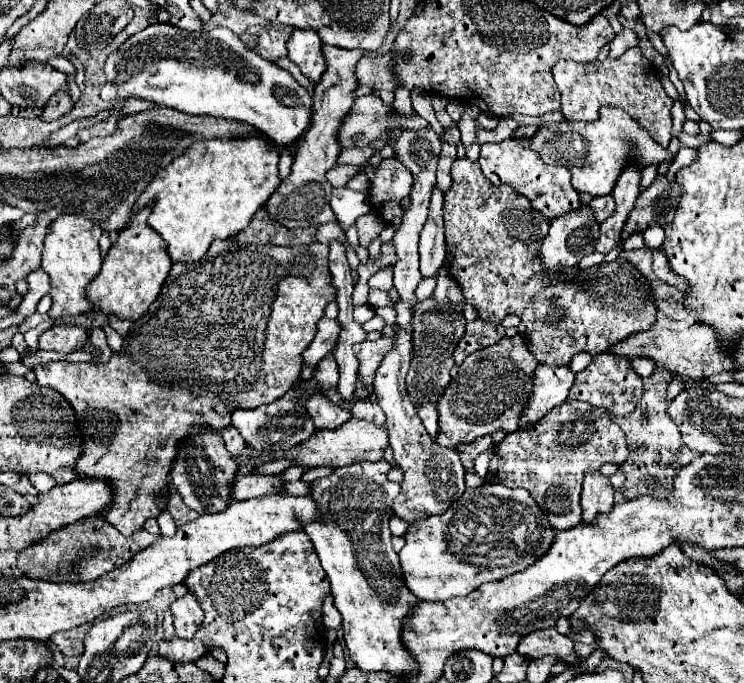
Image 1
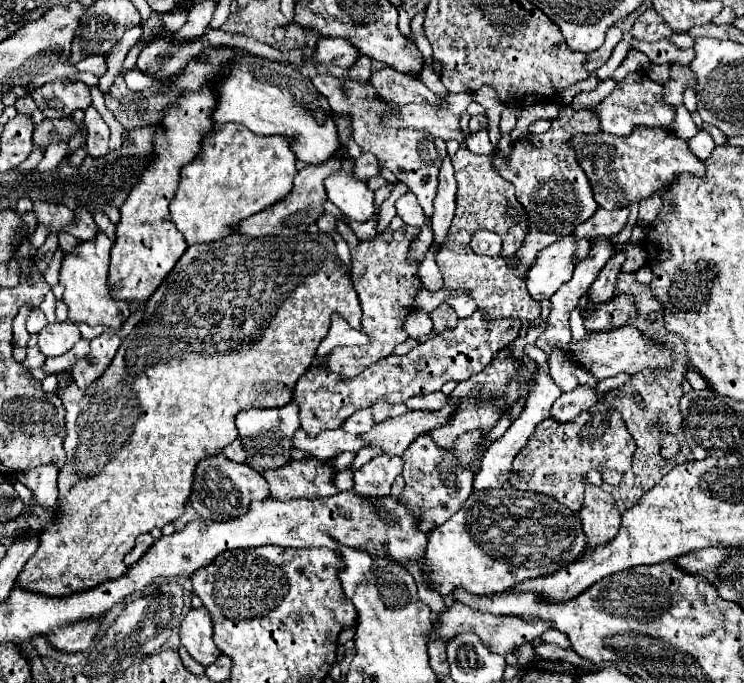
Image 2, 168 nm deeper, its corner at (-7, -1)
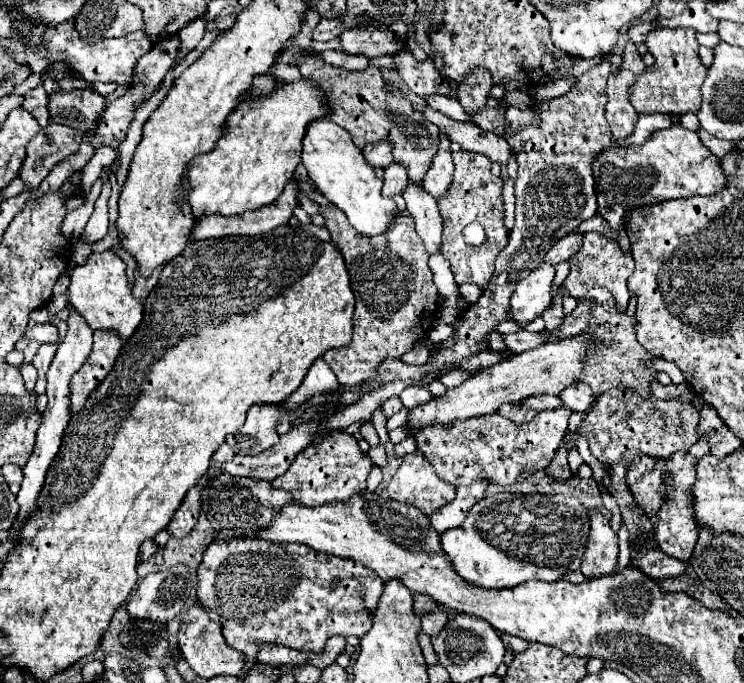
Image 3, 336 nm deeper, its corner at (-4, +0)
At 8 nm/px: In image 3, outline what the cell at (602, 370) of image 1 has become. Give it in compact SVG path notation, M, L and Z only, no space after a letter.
M568 407L540 411L532 421L520 425L502 417L500 413L492 413L488 417L470 417L446 425L430 425L420 429L414 439L420 453L432 463L442 481L456 487L478 479L488 479L496 485L512 485L530 477L532 473L544 471L552 463L552 457L566 435L570 413L572 411Z

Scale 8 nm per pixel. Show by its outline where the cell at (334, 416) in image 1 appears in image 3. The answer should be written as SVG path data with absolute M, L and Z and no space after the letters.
M364 423L362 429L360 429L360 433L362 433L362 437L370 443L370 447L374 447L374 445L380 443L380 437L378 437L378 433L376 433L376 429L374 429L372 423Z

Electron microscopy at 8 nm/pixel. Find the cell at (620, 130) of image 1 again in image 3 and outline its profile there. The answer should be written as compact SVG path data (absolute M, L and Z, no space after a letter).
M672 125L652 133L644 145L604 149L594 161L594 179L598 211L616 233L622 231L622 217L626 209L668 199L686 199L692 195L714 195L726 187L726 175L720 159L702 145L698 133L682 125Z

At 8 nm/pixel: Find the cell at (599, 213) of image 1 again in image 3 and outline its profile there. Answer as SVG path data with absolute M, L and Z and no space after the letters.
M570 233L570 235L566 235L566 237L562 237L560 241L554 243L554 247L544 257L544 261L550 263L550 265L566 261L568 257L572 257L580 249L580 243L582 243L582 233Z

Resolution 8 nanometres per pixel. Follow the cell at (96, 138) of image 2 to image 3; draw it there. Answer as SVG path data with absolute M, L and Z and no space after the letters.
M104 181L102 195L96 201L96 209L94 209L90 221L86 223L84 231L80 233L80 241L94 245L108 233L108 207L106 207L108 197L110 197L110 181Z

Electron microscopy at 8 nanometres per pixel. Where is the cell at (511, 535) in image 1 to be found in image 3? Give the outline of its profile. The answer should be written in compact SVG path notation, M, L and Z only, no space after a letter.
M494 493L478 501L464 527L442 533L442 549L452 559L452 565L460 577L468 583L486 589L516 587L528 579L558 581L566 573L580 569L582 555L588 541L588 509L574 497L566 495L516 495L516 493Z

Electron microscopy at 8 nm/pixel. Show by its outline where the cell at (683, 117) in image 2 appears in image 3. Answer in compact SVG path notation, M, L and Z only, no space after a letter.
M640 115L638 123L636 123L636 129L632 131L634 137L630 139L624 139L624 141L616 141L618 147L628 147L628 145L642 145L652 131L658 131L658 129L666 129L674 123L674 119L670 115Z

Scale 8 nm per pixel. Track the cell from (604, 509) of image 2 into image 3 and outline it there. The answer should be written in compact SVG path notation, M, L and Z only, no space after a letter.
M596 509L590 511L590 539L586 545L582 575L602 577L618 573L618 537L610 529L610 521Z

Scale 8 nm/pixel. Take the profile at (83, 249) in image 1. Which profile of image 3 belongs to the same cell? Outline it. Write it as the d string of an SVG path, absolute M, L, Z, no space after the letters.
M114 251L92 253L86 265L76 267L72 271L68 291L70 291L68 303L88 321L92 329L116 331L126 341L132 337L134 329L142 323L144 305L140 299L132 295L126 277L126 263Z

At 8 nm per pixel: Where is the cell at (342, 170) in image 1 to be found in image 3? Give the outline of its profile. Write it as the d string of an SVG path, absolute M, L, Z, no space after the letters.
M392 141L370 143L362 149L362 153L372 167L386 167L392 163Z

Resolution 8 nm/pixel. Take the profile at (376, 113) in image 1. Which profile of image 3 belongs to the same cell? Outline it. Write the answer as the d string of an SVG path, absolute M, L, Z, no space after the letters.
M430 105L424 107L416 107L424 113L424 117L428 121L432 121L442 133L446 133L450 137L450 141L460 143L460 147L464 151L472 151L472 153L480 153L486 155L492 163L498 165L506 165L508 159L514 155L514 149L498 135L494 133L486 133L480 127L476 127L474 123L462 123L462 121L454 121L450 117L446 117L444 113L432 109Z

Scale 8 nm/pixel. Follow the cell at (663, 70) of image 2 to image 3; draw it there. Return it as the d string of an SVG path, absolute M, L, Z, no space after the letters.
M628 43L628 45L626 45L624 55L622 55L620 69L628 69L628 71L632 71L632 73L636 75L639 75L646 70L646 65L644 65L640 53L636 51L636 45L634 45L634 43Z

